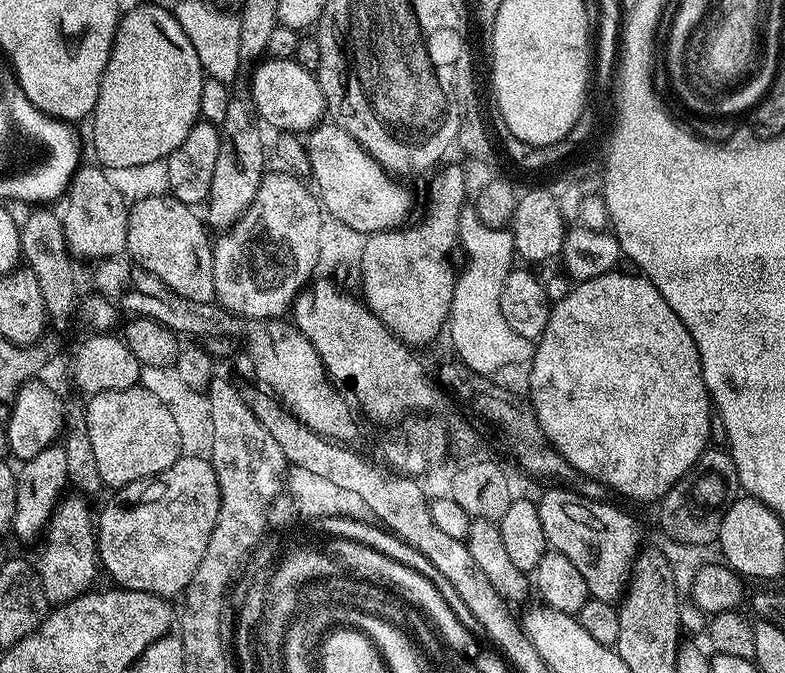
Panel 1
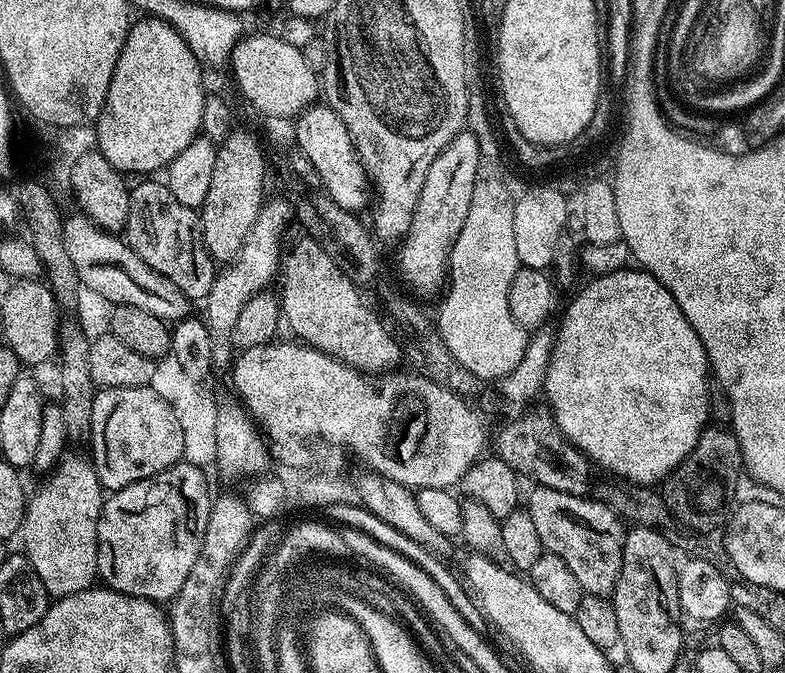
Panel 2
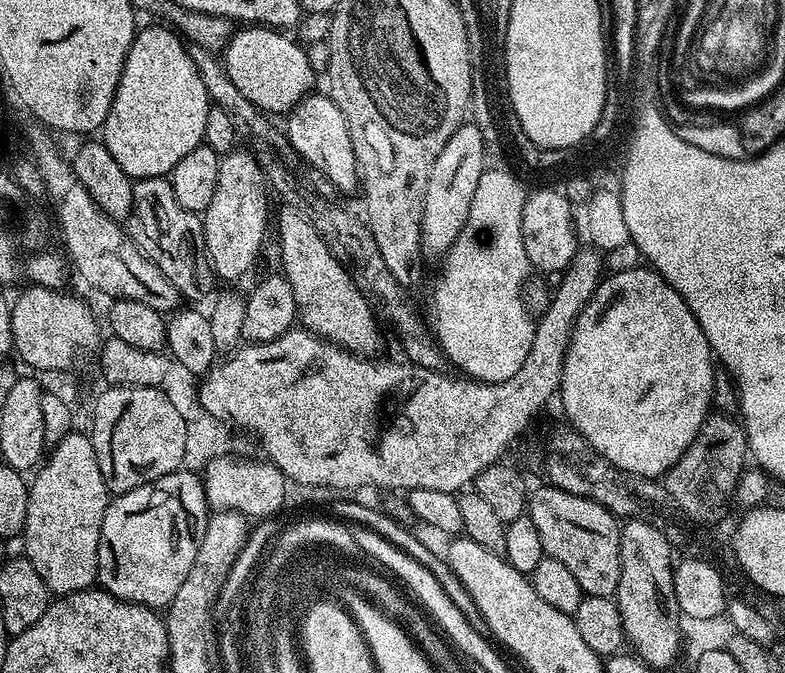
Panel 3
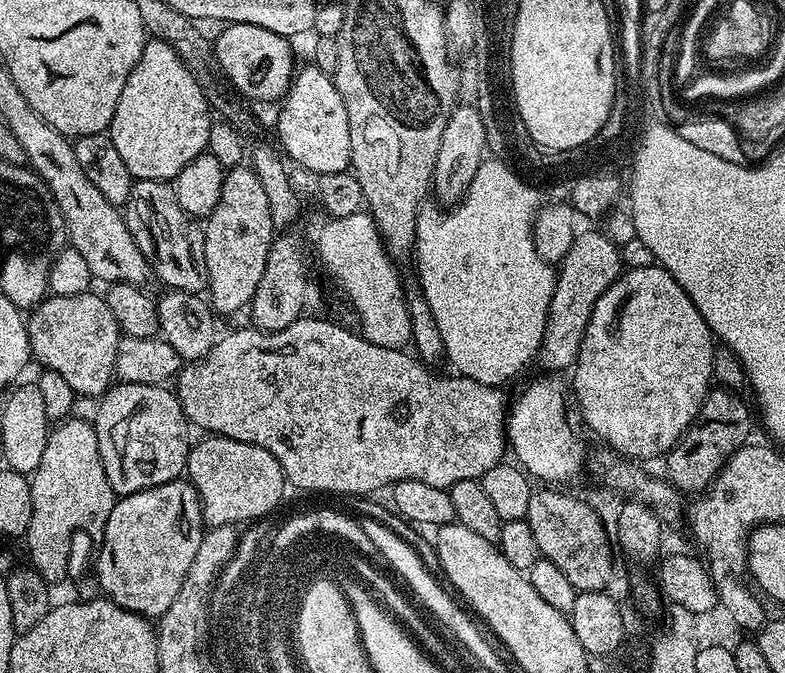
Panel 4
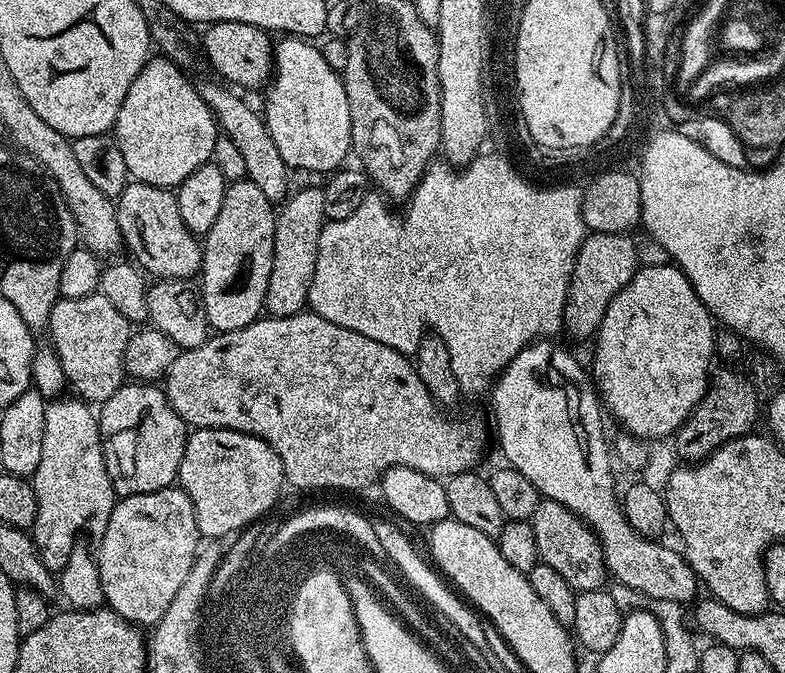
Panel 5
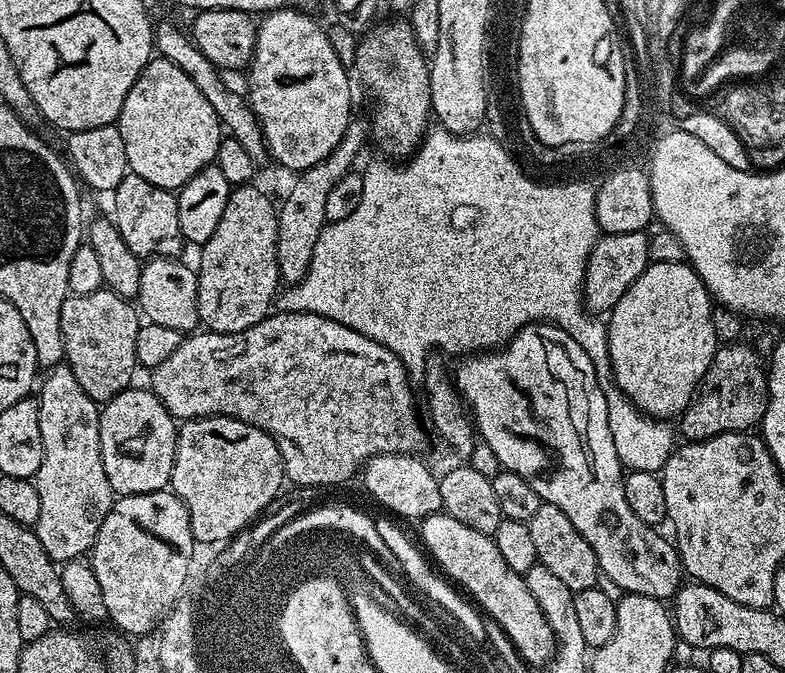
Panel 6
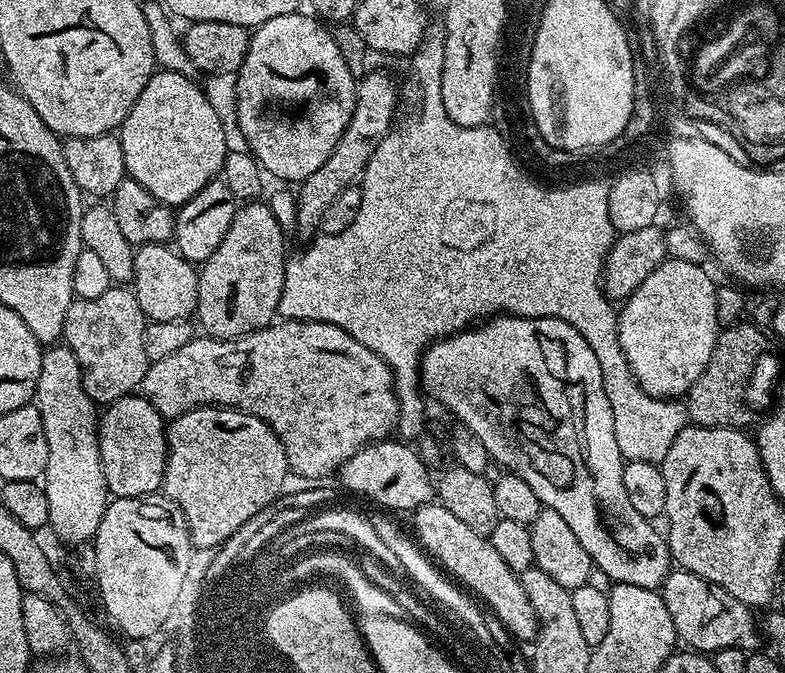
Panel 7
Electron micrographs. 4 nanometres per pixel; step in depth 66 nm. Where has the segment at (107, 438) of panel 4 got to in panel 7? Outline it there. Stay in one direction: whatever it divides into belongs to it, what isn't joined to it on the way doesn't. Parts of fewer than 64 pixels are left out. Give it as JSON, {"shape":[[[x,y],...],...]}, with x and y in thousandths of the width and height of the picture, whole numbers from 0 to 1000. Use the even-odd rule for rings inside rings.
{"shape":[[[169,585],[150,591],[131,608],[125,624],[127,637],[127,673],[130,692],[139,733],[144,738],[192,737],[205,730],[209,718],[209,694],[214,685],[214,643],[208,618],[196,609],[194,599],[181,585]]]}

